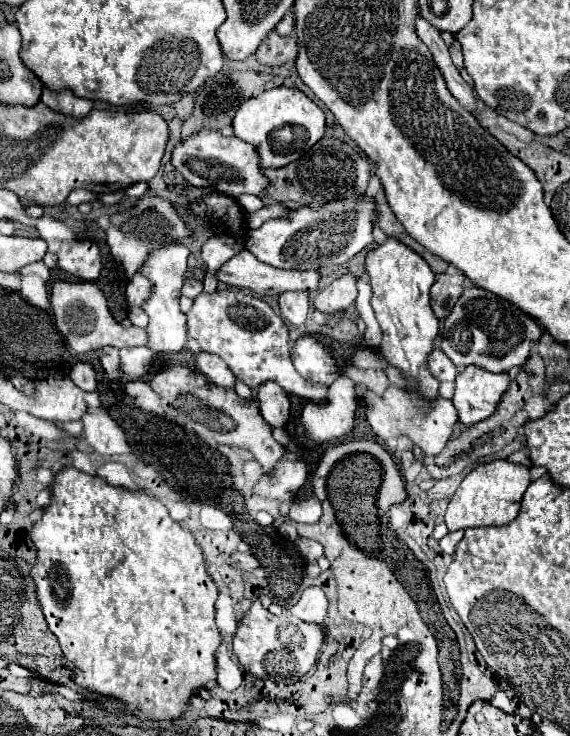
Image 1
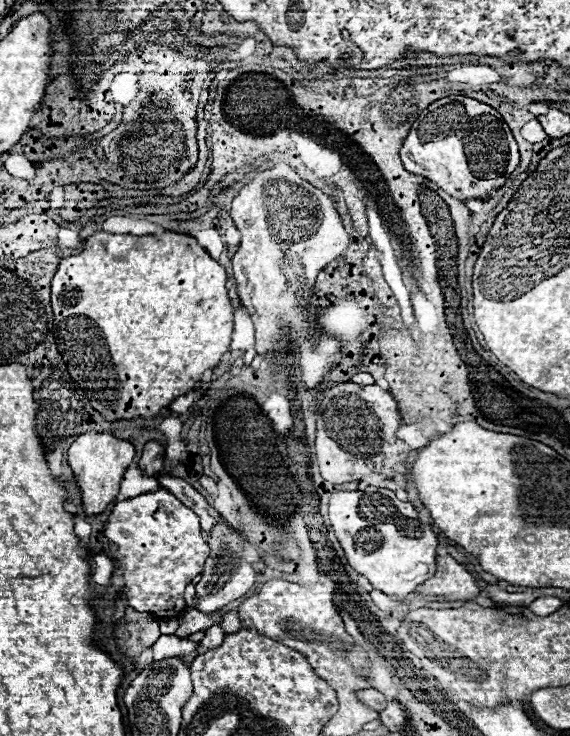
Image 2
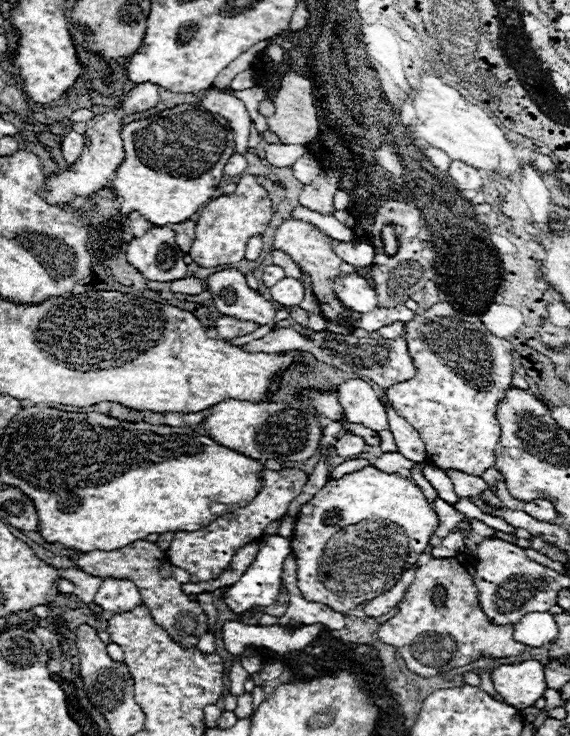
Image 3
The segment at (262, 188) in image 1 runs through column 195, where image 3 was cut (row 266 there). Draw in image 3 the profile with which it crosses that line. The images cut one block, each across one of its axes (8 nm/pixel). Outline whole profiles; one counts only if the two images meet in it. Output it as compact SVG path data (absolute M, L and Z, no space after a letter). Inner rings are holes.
M150 224L144 236L130 240L126 258L148 280L166 282L186 276L184 252L176 244L176 232L168 226L156 228Z

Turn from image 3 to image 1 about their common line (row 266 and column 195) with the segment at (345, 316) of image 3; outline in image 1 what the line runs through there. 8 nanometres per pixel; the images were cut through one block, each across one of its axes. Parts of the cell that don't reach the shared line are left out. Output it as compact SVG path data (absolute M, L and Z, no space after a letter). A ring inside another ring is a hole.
M222 290L214 294L202 292L196 300L188 316L188 336L194 338L204 352L220 356L234 376L244 382L250 390L256 390L262 382L276 382L286 392L298 394L308 400L326 398L328 388L312 386L302 380L296 372L290 346L288 346L288 326L286 322L274 314L274 310L258 296L244 294L242 290Z

